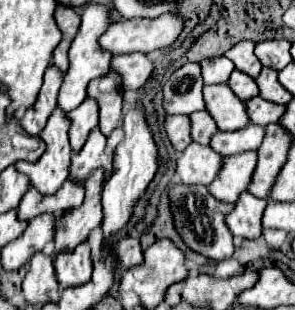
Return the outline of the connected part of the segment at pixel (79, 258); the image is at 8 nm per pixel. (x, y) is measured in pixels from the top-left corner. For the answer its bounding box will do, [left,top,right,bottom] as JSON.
[53,242,93,288]

